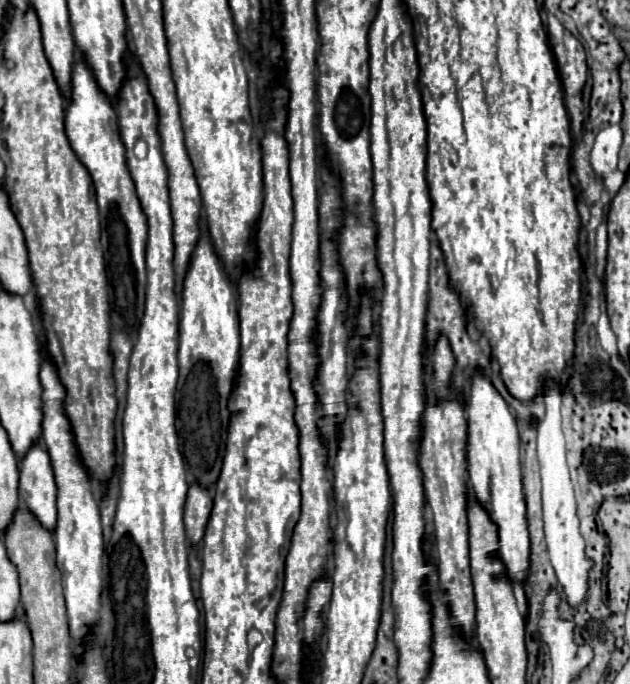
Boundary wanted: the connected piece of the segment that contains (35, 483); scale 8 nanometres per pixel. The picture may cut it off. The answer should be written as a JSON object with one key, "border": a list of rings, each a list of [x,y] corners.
{"border":[[[34,445],[20,465],[20,503],[52,533],[56,525],[56,483],[50,457],[40,445]]]}

